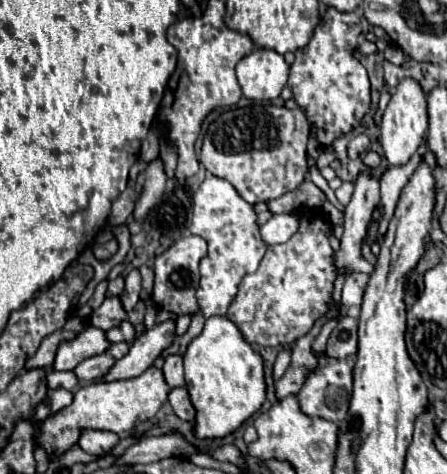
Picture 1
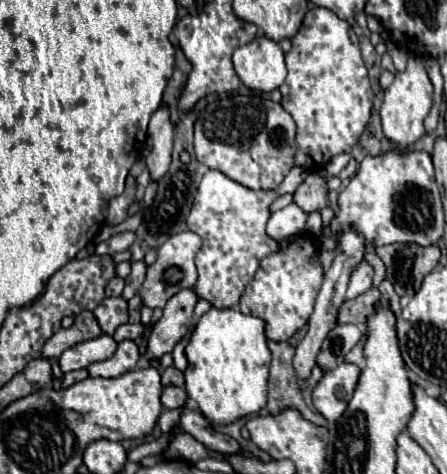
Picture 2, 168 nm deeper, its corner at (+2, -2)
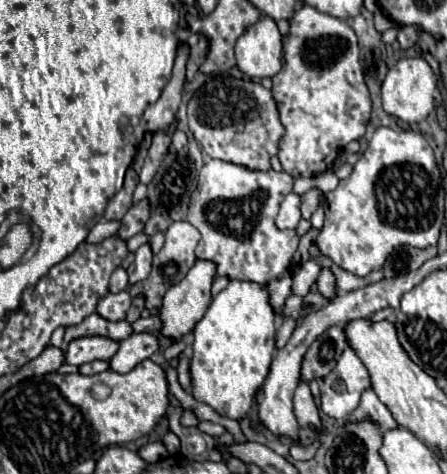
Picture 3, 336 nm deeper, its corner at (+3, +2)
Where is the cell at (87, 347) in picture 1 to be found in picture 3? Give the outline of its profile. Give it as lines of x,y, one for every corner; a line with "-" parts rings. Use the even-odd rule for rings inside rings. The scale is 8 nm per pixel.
103,336
77,338
77,340
69,342
69,346
65,350
65,362
81,366
81,364
93,362
93,360
111,360
113,354
117,352
117,348
119,348
119,344
111,338
103,338

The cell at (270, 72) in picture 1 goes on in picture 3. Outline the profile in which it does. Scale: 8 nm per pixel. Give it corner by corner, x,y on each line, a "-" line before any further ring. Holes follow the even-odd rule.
263,16
245,30
235,44
239,70
251,80
273,78
281,70
281,34
277,24

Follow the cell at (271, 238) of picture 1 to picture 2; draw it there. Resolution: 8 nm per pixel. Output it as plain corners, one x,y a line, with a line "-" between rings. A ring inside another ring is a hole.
294,202
288,204
286,208
278,210
272,214
268,226
266,226
266,232
268,236
276,238
276,240
282,240
282,238
288,238
292,234
298,234
304,230
304,224
306,224
306,216

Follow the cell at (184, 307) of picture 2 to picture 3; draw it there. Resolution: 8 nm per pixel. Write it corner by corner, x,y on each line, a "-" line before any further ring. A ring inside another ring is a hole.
197,260
195,266
191,268
191,272
175,286
171,286
163,298
163,306
161,306
161,336
171,338
171,340
179,340
185,334
189,334
193,330
193,326
203,318
209,302
211,302
211,284
213,284
213,276
215,276
215,264
205,262
205,260

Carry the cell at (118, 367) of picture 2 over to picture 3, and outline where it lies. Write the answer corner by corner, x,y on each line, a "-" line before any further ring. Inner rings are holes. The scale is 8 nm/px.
131,334
129,338
119,342
117,354
109,360
111,370
115,372
129,372
143,360
147,360
151,354
155,354
159,348
159,342
153,334

